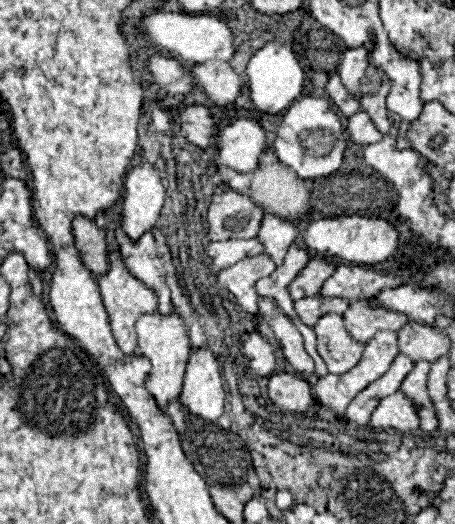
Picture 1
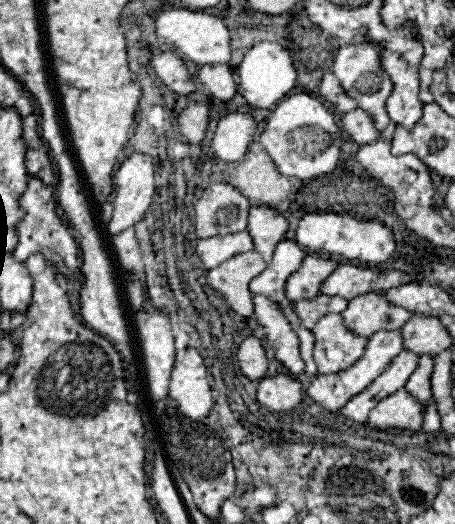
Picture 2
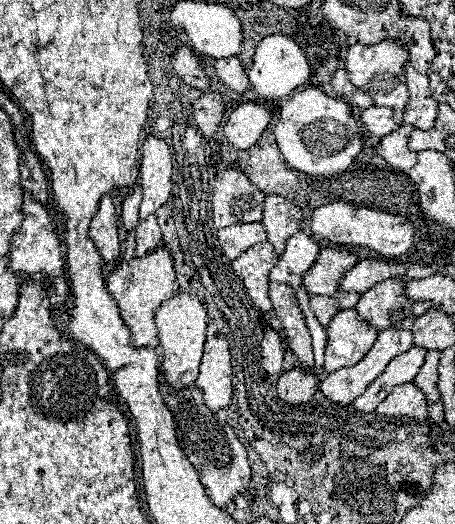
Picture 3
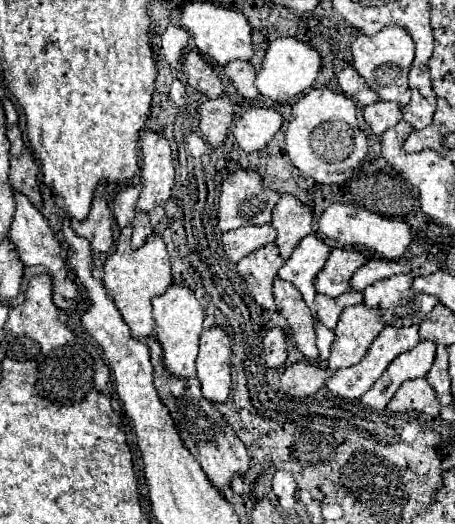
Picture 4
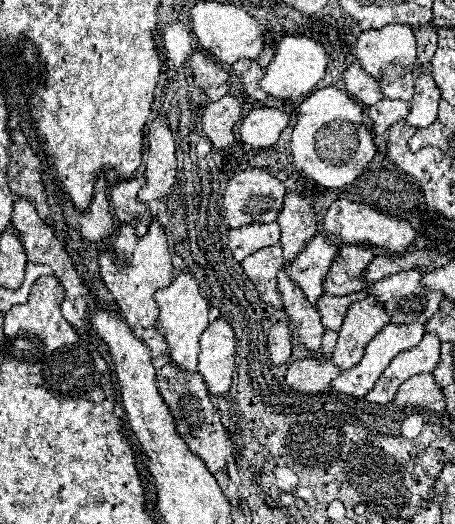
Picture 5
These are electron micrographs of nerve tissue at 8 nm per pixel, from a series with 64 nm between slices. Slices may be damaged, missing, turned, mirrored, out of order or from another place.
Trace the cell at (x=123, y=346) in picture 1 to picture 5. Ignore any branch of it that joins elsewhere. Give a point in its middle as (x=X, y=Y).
(x=133, y=269)

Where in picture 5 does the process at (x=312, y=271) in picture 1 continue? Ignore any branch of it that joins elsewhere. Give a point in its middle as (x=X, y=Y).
(x=344, y=277)

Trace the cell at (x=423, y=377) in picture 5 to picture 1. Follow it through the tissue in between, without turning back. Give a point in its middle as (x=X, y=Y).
(x=396, y=413)

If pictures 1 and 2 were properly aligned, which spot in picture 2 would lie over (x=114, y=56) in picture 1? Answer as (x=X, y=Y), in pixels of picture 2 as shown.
(x=102, y=58)

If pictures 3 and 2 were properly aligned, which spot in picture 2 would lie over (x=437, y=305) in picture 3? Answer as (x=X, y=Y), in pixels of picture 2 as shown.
(x=430, y=306)

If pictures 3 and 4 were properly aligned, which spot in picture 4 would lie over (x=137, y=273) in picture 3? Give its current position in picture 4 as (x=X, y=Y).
(x=130, y=272)

